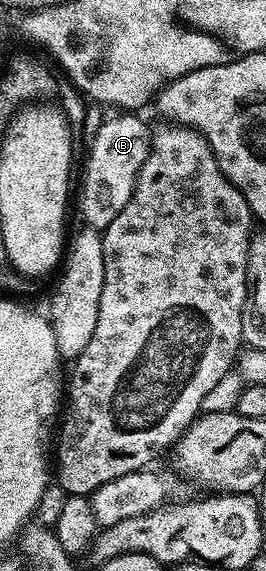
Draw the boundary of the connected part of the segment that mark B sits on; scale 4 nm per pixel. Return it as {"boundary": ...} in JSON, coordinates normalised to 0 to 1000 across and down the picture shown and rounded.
{"boundary":[[[455,196],[444,198],[444,207],[410,207],[395,215],[383,217],[380,222],[365,228],[365,236],[353,242],[342,242],[342,247],[327,256],[327,275],[312,285],[312,296],[320,296],[320,313],[305,319],[305,382],[323,389],[331,401],[350,406],[387,406],[398,399],[417,392],[417,385],[432,385],[432,378],[447,378],[447,371],[462,371],[462,364],[477,357],[477,350],[492,350],[492,336],[508,329],[508,322],[515,320],[515,310],[523,308],[523,301],[538,294],[538,280],[553,280],[553,273],[560,271],[560,243],[568,240],[564,222],[545,222],[545,214],[500,196]]]}

